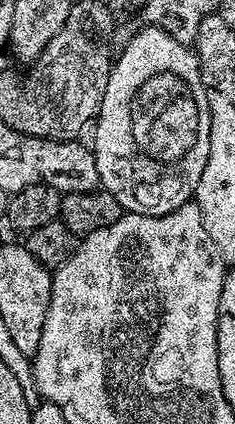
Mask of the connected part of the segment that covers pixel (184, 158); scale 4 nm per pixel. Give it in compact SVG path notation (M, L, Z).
M146 25L142 30L135 32L125 45L121 46L122 53L113 58L108 83L102 92L102 105L98 109L96 118L96 139L92 150L94 153L96 167L99 169L99 179L101 188L110 193L122 204L123 210L127 213L139 213L140 215L168 215L176 211L182 205L187 204L194 197L196 187L200 183L200 175L204 175L204 163L208 161L208 151L210 150L210 107L207 94L202 94L204 82L202 80L202 70L198 64L198 55L190 45L181 45L175 37L169 37L163 29L157 25Z

